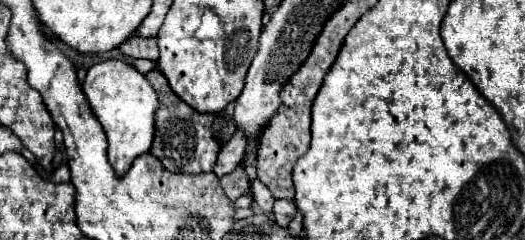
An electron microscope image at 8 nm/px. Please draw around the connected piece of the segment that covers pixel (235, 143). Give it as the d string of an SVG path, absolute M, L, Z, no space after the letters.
M235 130L235 134L219 152L215 174L217 176L231 174L239 166L239 162L245 158L245 150L247 150L247 136L241 130Z

